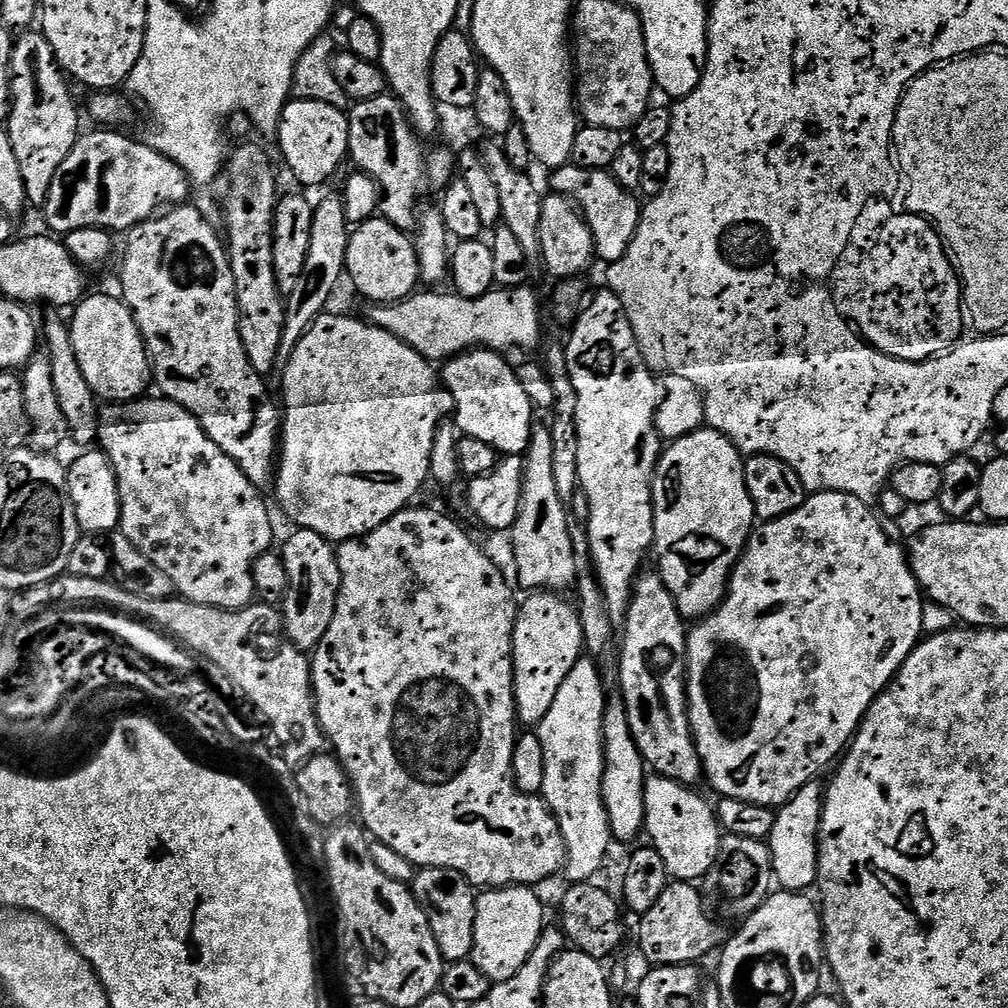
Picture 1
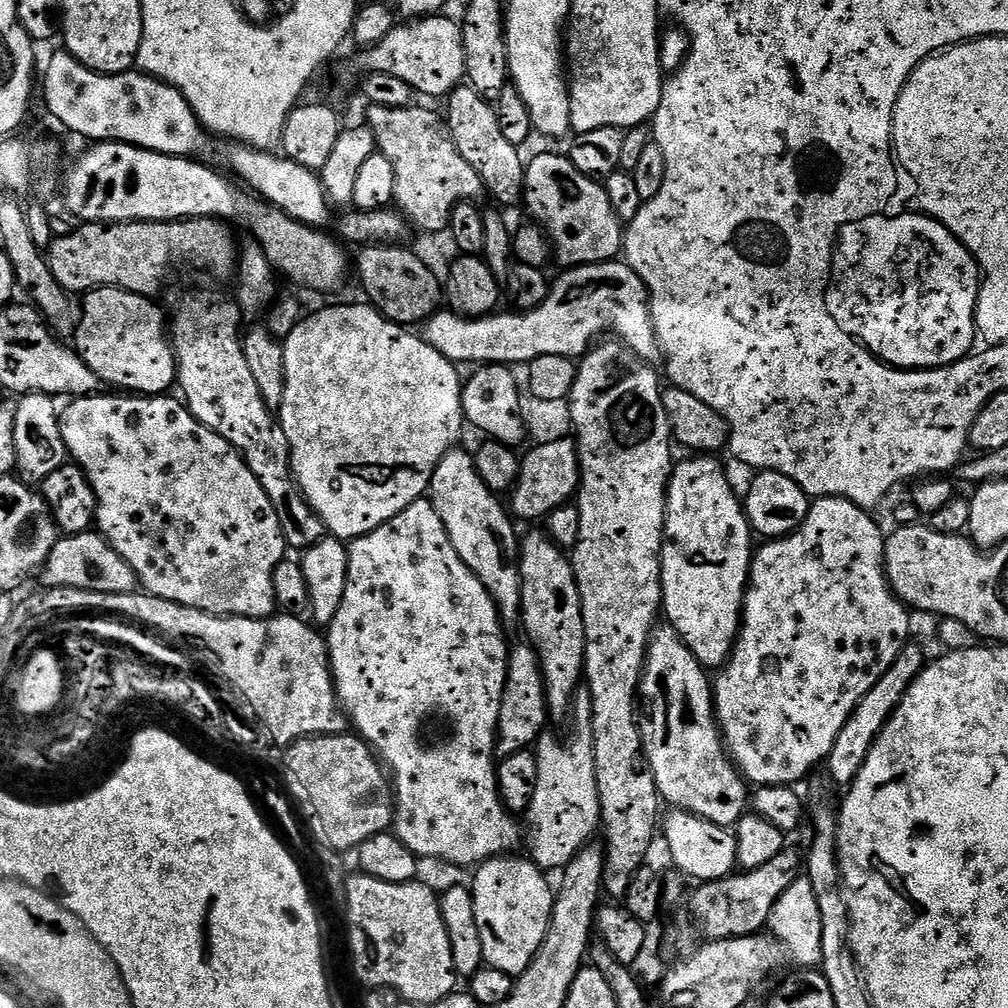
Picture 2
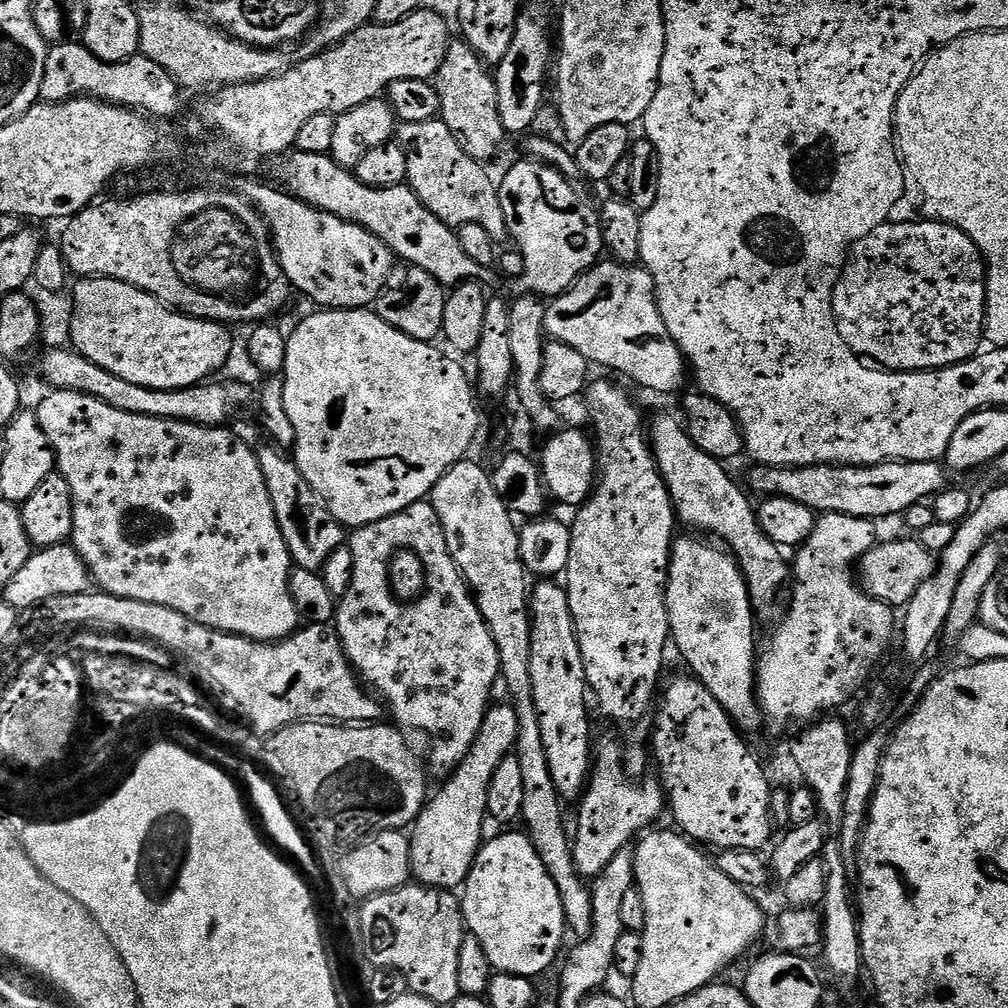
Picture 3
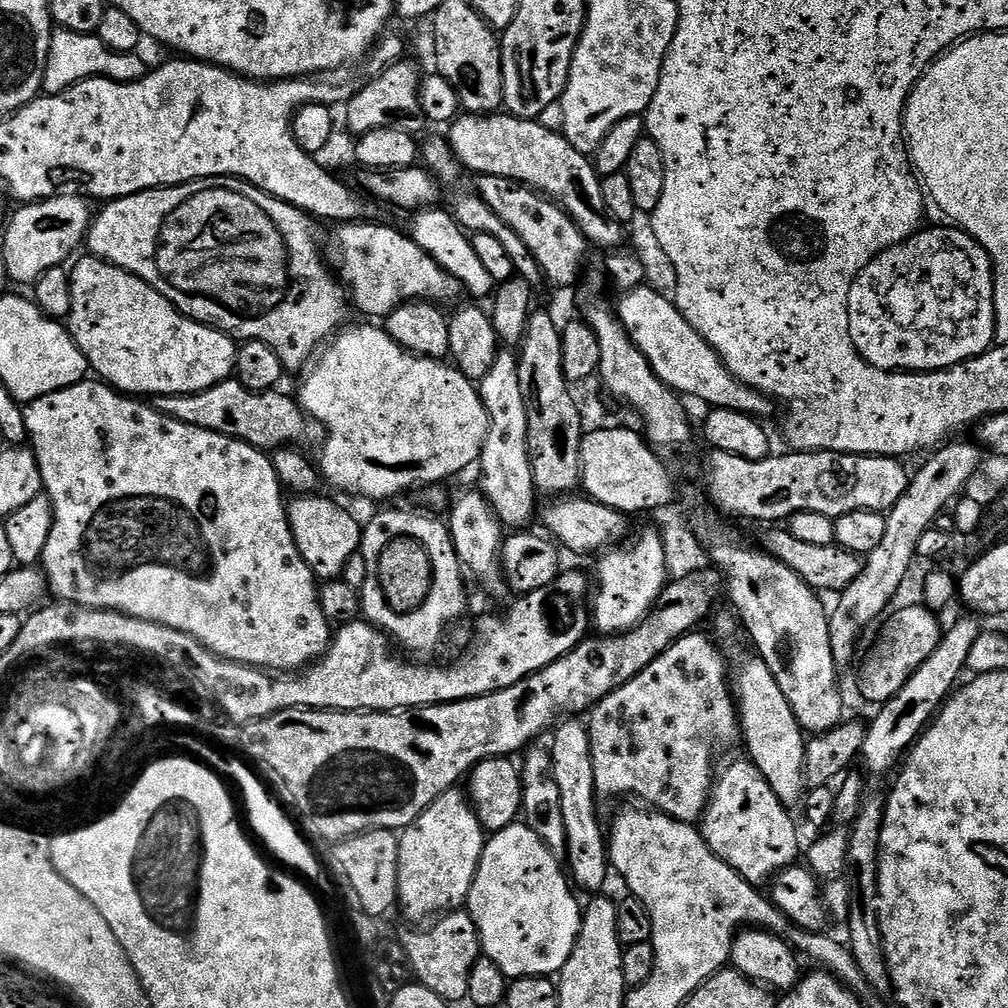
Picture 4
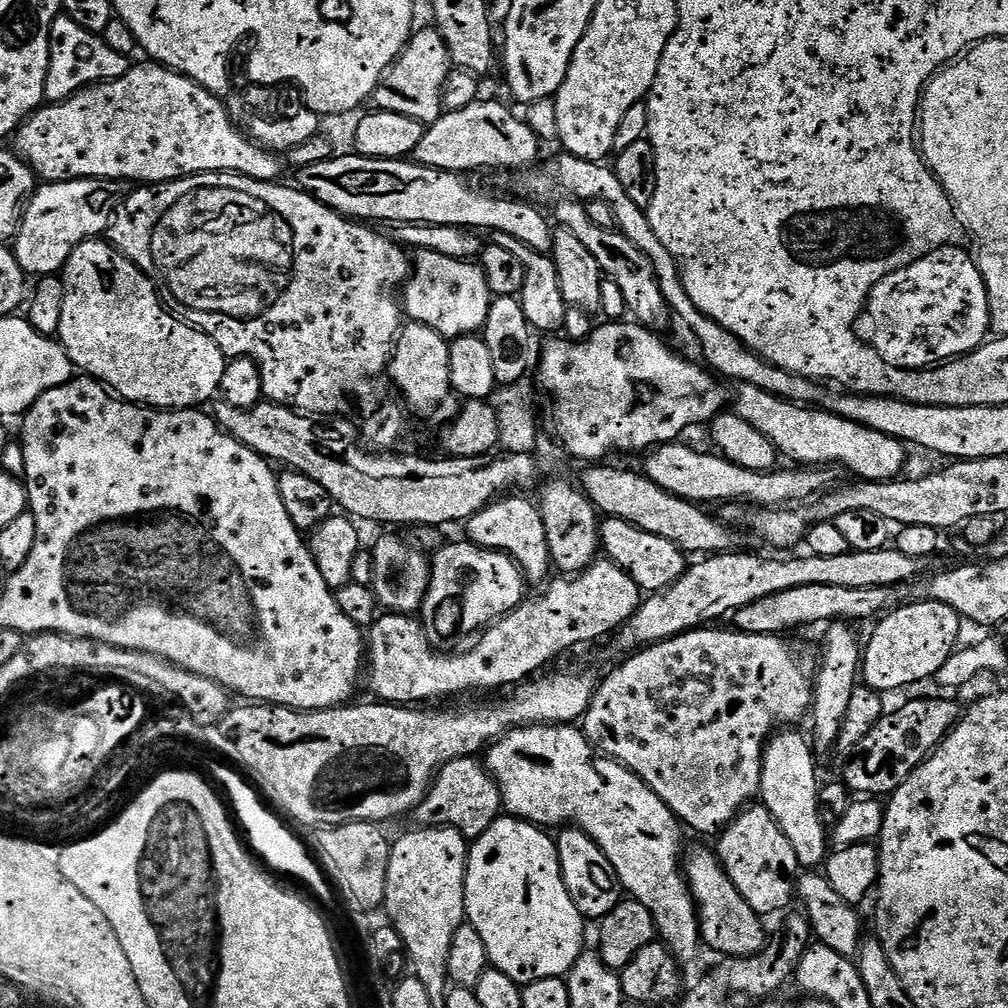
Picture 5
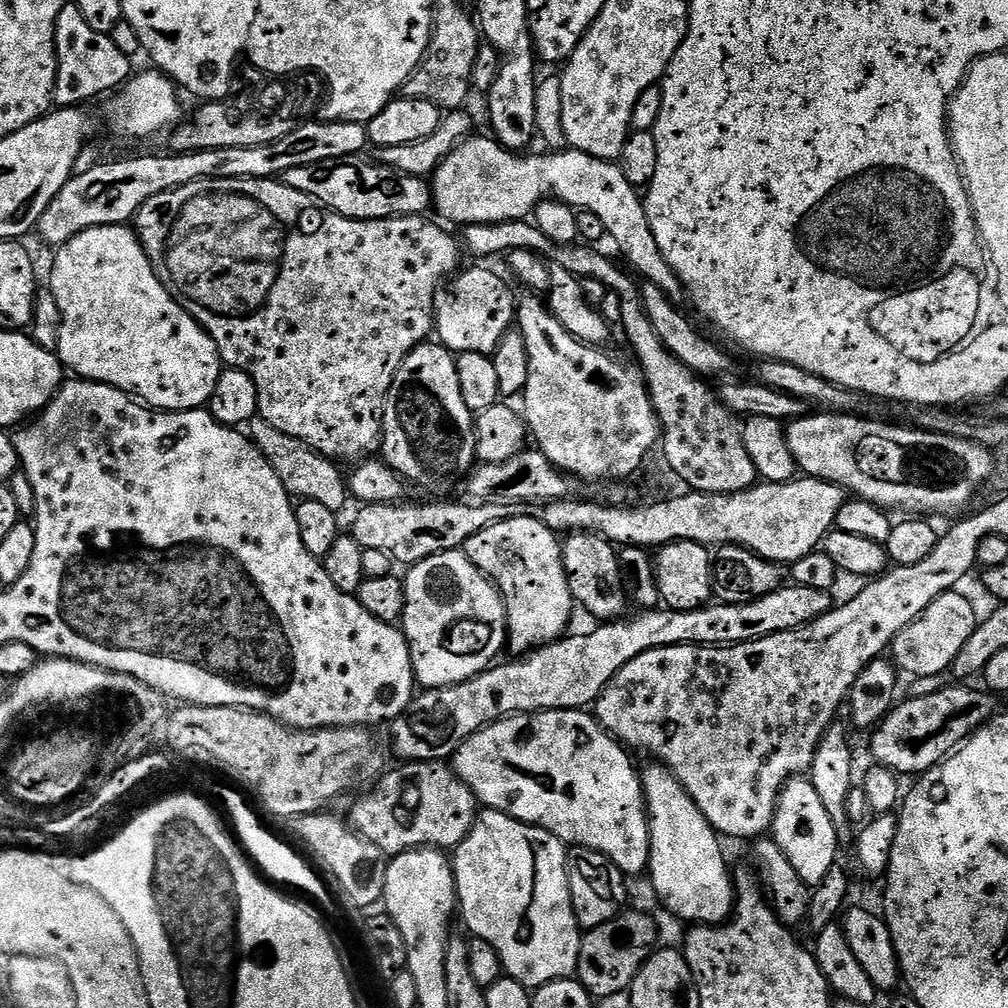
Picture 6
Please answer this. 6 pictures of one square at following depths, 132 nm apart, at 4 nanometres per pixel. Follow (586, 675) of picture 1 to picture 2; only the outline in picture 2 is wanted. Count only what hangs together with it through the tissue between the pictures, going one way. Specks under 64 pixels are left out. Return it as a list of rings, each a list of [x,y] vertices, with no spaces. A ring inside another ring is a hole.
[[[587,687],[577,689],[572,711],[574,736],[566,741],[558,740],[543,733],[534,745],[536,761],[538,762],[537,785],[534,796],[526,813],[526,828],[530,830],[530,858],[541,871],[562,870],[591,840],[594,832],[600,828],[600,799],[598,798],[596,767],[594,766],[593,728],[592,728],[592,696]]]

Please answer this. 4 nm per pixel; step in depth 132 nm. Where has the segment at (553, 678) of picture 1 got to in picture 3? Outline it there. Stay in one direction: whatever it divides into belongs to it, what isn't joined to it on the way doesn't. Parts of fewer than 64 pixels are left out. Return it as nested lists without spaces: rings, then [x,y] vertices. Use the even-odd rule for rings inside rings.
[[[493,703],[484,716],[476,741],[466,758],[447,777],[448,780],[425,803],[410,828],[411,875],[428,888],[456,890],[468,879],[476,855],[485,839],[484,820],[488,811],[490,782],[494,770],[515,749],[518,738],[518,714],[511,703]]]

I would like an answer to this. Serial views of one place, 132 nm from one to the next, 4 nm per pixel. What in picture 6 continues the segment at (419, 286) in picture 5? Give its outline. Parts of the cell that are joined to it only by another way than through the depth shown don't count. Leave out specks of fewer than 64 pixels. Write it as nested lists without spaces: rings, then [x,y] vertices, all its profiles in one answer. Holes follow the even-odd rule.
[[[466,268],[457,271],[456,275],[451,277],[437,292],[434,332],[439,343],[453,354],[469,352],[470,354],[492,356],[499,343],[502,342],[503,336],[513,327],[518,296],[517,293],[512,293],[513,285],[511,283],[508,285],[498,273],[491,272],[488,268]]]

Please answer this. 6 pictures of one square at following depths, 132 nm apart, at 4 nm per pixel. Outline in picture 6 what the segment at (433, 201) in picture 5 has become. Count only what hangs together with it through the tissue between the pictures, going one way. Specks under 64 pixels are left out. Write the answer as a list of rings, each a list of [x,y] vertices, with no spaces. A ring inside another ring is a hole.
[[[347,156],[310,166],[294,166],[294,170],[284,172],[282,183],[302,194],[313,196],[317,204],[331,208],[339,216],[345,216],[351,220],[389,220],[392,216],[418,216],[427,213],[427,208],[432,204],[432,194],[427,179],[395,172],[389,168],[383,168],[371,159],[368,159],[369,161],[364,159],[360,156]]]

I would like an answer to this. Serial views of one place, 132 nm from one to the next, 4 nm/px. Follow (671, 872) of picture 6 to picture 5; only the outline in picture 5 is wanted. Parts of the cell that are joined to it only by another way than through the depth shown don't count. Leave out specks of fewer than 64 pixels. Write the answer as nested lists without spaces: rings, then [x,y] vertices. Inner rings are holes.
[[[700,848],[697,852],[687,853],[686,875],[688,887],[696,900],[696,910],[700,913],[702,940],[724,958],[739,958],[741,956],[759,956],[766,947],[764,940],[765,921],[738,894],[734,882],[724,871],[719,855],[708,848]]]

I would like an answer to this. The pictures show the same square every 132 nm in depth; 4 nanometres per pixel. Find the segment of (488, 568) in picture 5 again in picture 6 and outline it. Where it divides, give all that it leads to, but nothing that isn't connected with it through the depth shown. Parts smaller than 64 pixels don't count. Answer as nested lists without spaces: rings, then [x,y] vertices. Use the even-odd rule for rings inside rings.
[[[463,550],[434,554],[424,561],[411,565],[403,573],[404,619],[402,631],[408,640],[412,659],[412,669],[417,685],[421,689],[458,686],[497,663],[500,651],[506,648],[508,611],[504,608],[504,598],[499,589],[489,580]]]

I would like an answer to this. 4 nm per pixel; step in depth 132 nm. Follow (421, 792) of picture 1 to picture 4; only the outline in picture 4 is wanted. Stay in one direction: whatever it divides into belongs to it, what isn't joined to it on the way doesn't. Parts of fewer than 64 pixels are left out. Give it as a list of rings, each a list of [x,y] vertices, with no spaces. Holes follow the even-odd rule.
[[[388,508],[385,512],[378,513],[369,524],[363,525],[359,550],[359,555],[364,556],[364,580],[362,576],[362,583],[358,588],[363,619],[391,637],[397,645],[400,643],[405,648],[405,653],[413,652],[408,654],[416,658],[432,658],[443,646],[448,624],[454,623],[464,612],[464,580],[466,581],[447,523],[441,517],[440,520],[436,517],[439,515],[424,512]],[[395,540],[413,540],[428,559],[428,589],[424,592],[420,608],[400,608],[398,601],[383,600],[380,597],[380,588],[388,588],[391,584],[396,587],[398,595],[408,596],[412,592],[412,583],[416,580],[408,564],[392,569],[392,560],[388,557],[387,550]]]

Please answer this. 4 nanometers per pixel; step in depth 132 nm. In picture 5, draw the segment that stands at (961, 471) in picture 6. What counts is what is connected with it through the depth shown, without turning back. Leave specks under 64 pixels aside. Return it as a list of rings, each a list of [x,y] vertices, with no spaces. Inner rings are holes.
[[[741,384],[734,392],[735,415],[746,418],[752,426],[762,430],[770,442],[774,442],[777,453],[786,455],[800,466],[828,466],[824,464],[841,464],[853,472],[853,477],[865,480],[895,480],[901,475],[904,468],[905,445],[899,440],[890,438],[886,434],[878,434],[878,430],[870,430],[861,424],[850,422],[841,416],[835,416],[833,412],[826,412],[816,406],[793,404],[790,400],[783,400],[781,396],[768,394],[750,384]]]

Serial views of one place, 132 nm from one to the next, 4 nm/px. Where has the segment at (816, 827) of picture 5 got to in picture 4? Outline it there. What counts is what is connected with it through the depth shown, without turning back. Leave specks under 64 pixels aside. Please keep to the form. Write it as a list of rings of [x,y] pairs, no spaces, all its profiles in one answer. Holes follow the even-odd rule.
[[[755,654],[741,658],[731,667],[730,687],[732,699],[738,709],[738,732],[744,736],[744,744],[748,747],[747,759],[766,778],[770,790],[778,794],[785,806],[801,803],[805,795],[804,749],[806,736],[800,723],[794,718],[794,710],[790,710],[790,702],[786,702],[786,694],[774,682],[774,674],[766,666],[766,662]]]

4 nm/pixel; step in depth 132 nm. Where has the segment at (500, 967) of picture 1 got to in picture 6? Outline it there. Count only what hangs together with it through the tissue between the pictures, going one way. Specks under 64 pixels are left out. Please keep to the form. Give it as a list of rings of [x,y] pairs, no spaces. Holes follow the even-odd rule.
[[[484,810],[476,817],[476,821],[472,824],[470,834],[460,845],[454,850],[451,857],[452,869],[456,875],[456,898],[458,901],[459,913],[463,916],[464,924],[473,933],[471,934],[477,940],[485,940],[490,942],[490,946],[494,946],[494,950],[498,950],[498,958],[502,962],[505,973],[511,979],[523,984],[529,990],[535,990],[549,984],[555,980],[562,980],[571,977],[576,971],[576,963],[578,962],[578,954],[580,953],[580,938],[582,929],[576,921],[574,914],[574,906],[570,898],[570,886],[568,885],[568,853],[569,849],[563,844],[558,837],[550,834],[546,830],[536,828],[532,824],[523,824],[521,820],[515,820],[514,817],[508,816],[505,812],[494,812]]]

